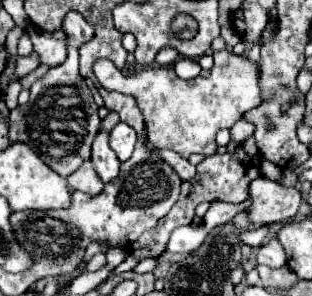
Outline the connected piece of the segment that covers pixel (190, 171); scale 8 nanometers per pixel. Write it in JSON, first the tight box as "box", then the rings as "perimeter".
{"box":[154,148,196,180],"perimeter":[[[154,148],[154,152],[158,152],[180,174],[182,180],[192,180],[196,176],[196,166],[192,166],[186,158],[178,156],[176,152],[172,152],[172,150],[158,150],[158,148]]]}

